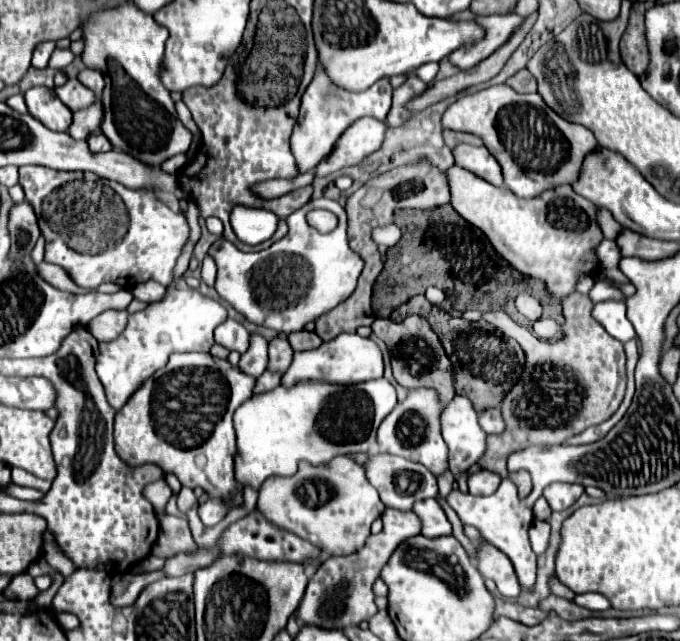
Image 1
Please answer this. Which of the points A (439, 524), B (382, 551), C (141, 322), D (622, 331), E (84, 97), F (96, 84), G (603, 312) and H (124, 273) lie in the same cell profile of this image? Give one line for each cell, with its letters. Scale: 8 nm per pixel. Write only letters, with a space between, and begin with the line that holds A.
A
B
C
D G
E
F
H

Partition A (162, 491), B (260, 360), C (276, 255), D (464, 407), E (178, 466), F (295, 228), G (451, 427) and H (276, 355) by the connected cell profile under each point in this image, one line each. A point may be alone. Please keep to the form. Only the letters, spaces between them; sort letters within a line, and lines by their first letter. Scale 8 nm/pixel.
A
B
C F
D G
E
H

